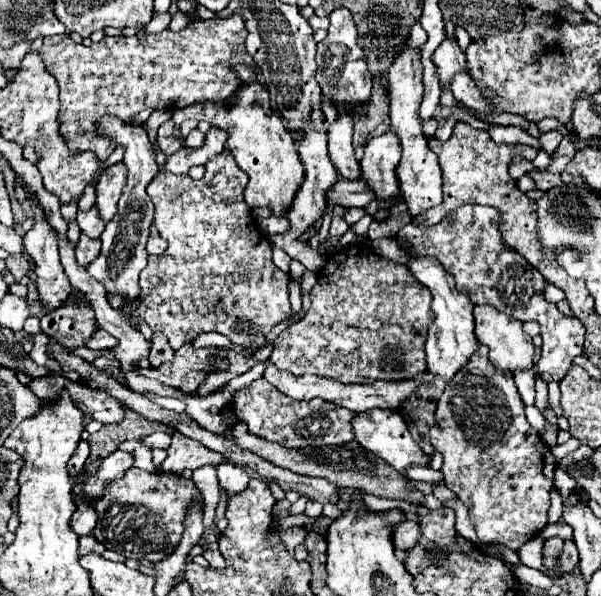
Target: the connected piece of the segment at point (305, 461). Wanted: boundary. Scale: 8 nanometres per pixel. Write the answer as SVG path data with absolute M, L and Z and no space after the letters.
M239 422L233 426L233 432L227 434L229 440L233 440L237 446L251 450L253 454L265 458L267 462L287 468L295 474L301 476L311 476L311 478L327 478L329 482L335 482L341 488L353 488L359 492L367 492L367 494L375 494L381 498L393 498L393 500L407 500L413 506L425 506L425 498L421 492L417 492L409 480L399 474L397 470L391 470L391 466L387 466L387 462L383 462L381 458L375 460L375 454L371 454L369 450L363 450L359 446L359 442L347 442L341 446L323 446L323 448L307 448L307 450L287 450L277 442L267 442L261 440L257 436L251 436L247 432L247 428Z

